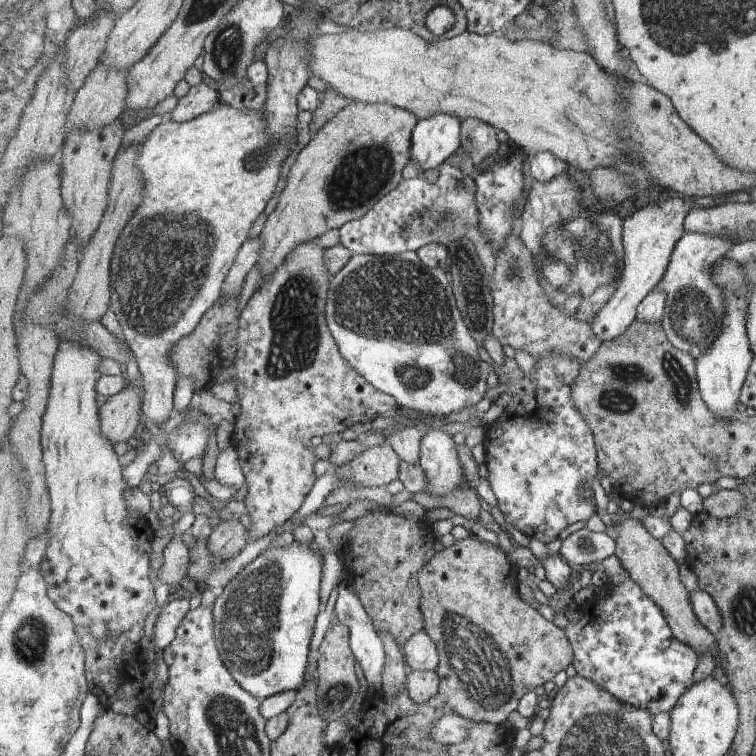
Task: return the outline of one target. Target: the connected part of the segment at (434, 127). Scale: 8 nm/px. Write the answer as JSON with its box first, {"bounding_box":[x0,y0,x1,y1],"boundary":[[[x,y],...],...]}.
{"bounding_box":[412,113,462,170],"boundary":[[[445,113],[421,119],[412,134],[412,160],[424,170],[440,169],[462,147],[462,123]]]}

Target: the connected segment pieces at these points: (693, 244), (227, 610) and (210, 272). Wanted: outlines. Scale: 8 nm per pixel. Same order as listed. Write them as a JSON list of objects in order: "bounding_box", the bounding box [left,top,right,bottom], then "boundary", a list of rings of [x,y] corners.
[{"bounding_box":[658,233,739,359],"boundary":[[[685,233],[673,251],[668,272],[658,288],[667,293],[667,306],[662,325],[670,341],[682,351],[691,353],[696,359],[714,343],[724,326],[726,308],[721,289],[713,282],[709,268],[721,256],[739,242],[736,237],[714,237],[703,233]]]},{"bounding_box":[211,542,323,700],"boundary":[[[293,542],[289,546],[270,546],[266,551],[261,553],[253,562],[246,565],[239,576],[235,580],[231,580],[229,584],[223,588],[220,595],[216,599],[211,609],[213,612],[213,626],[215,626],[215,643],[219,648],[224,664],[232,672],[233,678],[240,684],[249,694],[259,698],[260,700],[270,698],[280,694],[281,692],[289,692],[289,690],[297,690],[305,680],[305,670],[307,670],[307,662],[309,662],[309,644],[315,632],[315,620],[321,611],[321,582],[323,582],[323,556],[319,554],[319,550],[315,544],[305,544],[305,542]]]},{"bounding_box":[111,102,292,430],"boundary":[[[220,102],[215,109],[202,114],[189,122],[178,123],[177,121],[160,123],[155,127],[143,144],[139,154],[138,164],[143,172],[143,180],[146,182],[145,200],[132,216],[130,223],[123,229],[113,258],[111,258],[111,310],[122,329],[124,339],[129,344],[130,350],[136,357],[139,371],[144,382],[144,397],[142,404],[142,422],[150,430],[154,427],[161,428],[171,412],[173,413],[173,392],[177,384],[178,374],[176,364],[172,361],[172,350],[179,344],[183,337],[188,337],[200,324],[204,314],[216,304],[225,294],[223,291],[226,278],[235,264],[244,242],[248,240],[249,232],[257,218],[265,212],[265,206],[269,206],[269,200],[275,196],[277,184],[281,180],[281,168],[292,150],[290,142],[285,139],[279,140],[270,135],[269,123],[265,116],[265,110],[247,110],[231,106],[229,103]]]}]

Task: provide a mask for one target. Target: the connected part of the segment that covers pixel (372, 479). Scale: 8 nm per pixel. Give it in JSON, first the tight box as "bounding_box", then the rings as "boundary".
{"bounding_box":[332,441,402,487],"boundary":[[[384,441],[379,446],[369,448],[351,464],[332,472],[347,480],[351,478],[356,487],[386,487],[393,480],[399,479],[401,462],[402,459],[395,452],[395,448],[388,441]]]}

